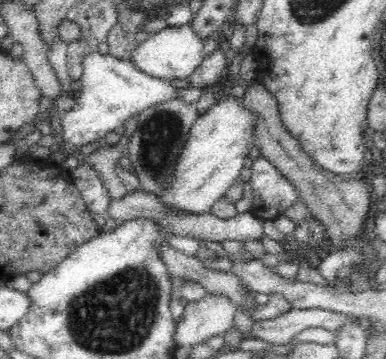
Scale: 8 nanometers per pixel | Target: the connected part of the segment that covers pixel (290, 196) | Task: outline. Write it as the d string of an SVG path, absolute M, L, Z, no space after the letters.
M263 156L254 159L250 168L253 205L262 205L267 213L263 214L262 219L272 220L278 215L285 214L285 211L299 198L295 186Z

